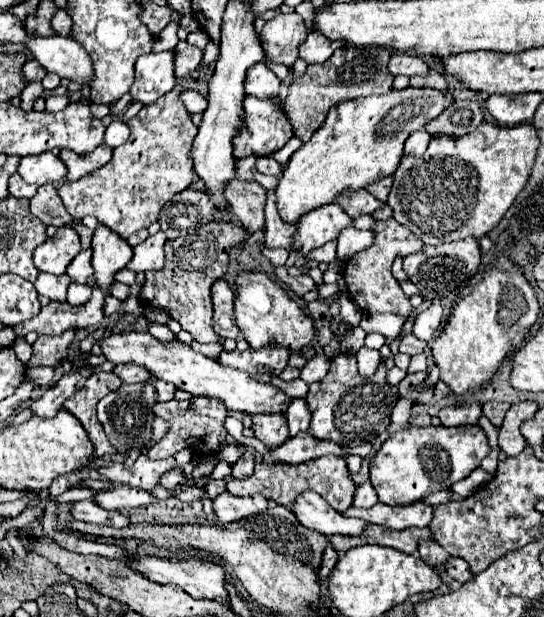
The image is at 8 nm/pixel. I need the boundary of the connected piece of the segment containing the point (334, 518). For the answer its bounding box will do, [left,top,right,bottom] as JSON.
[292,490,366,536]

